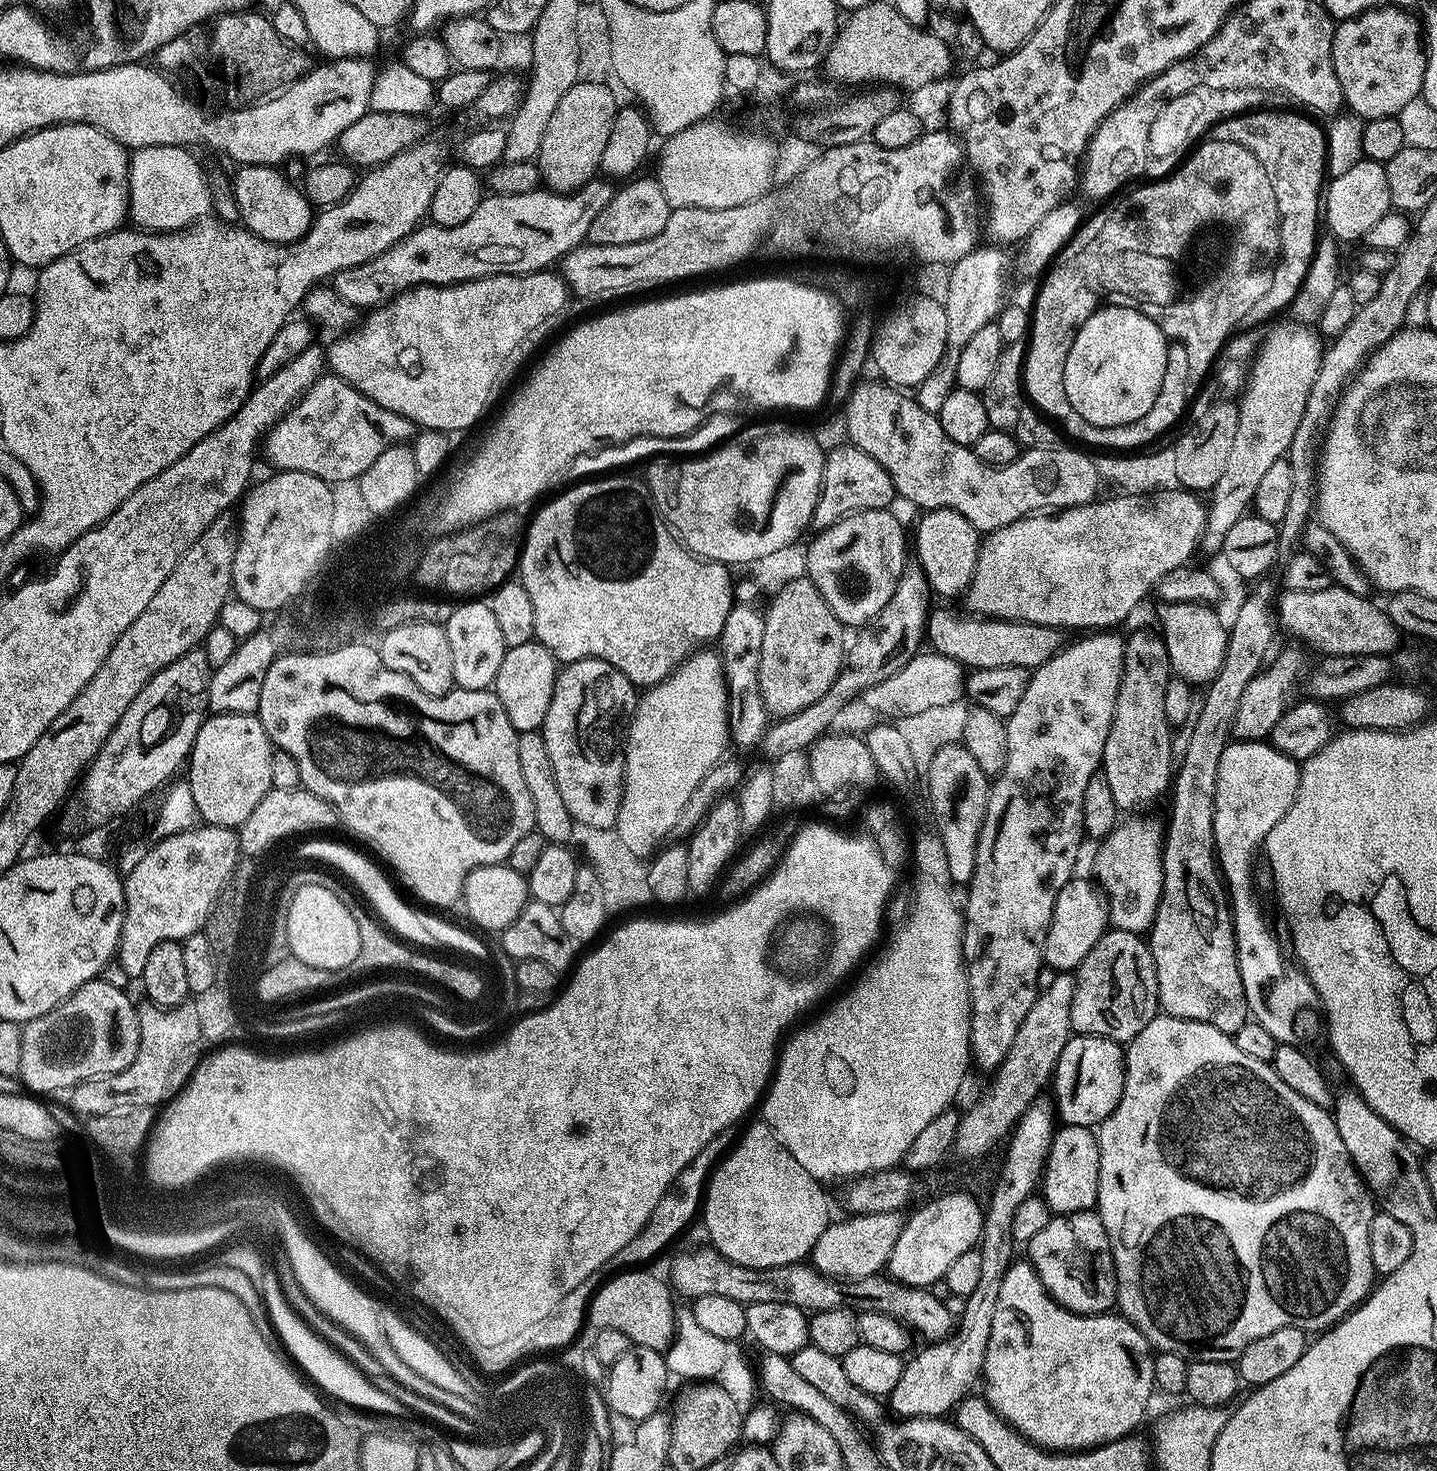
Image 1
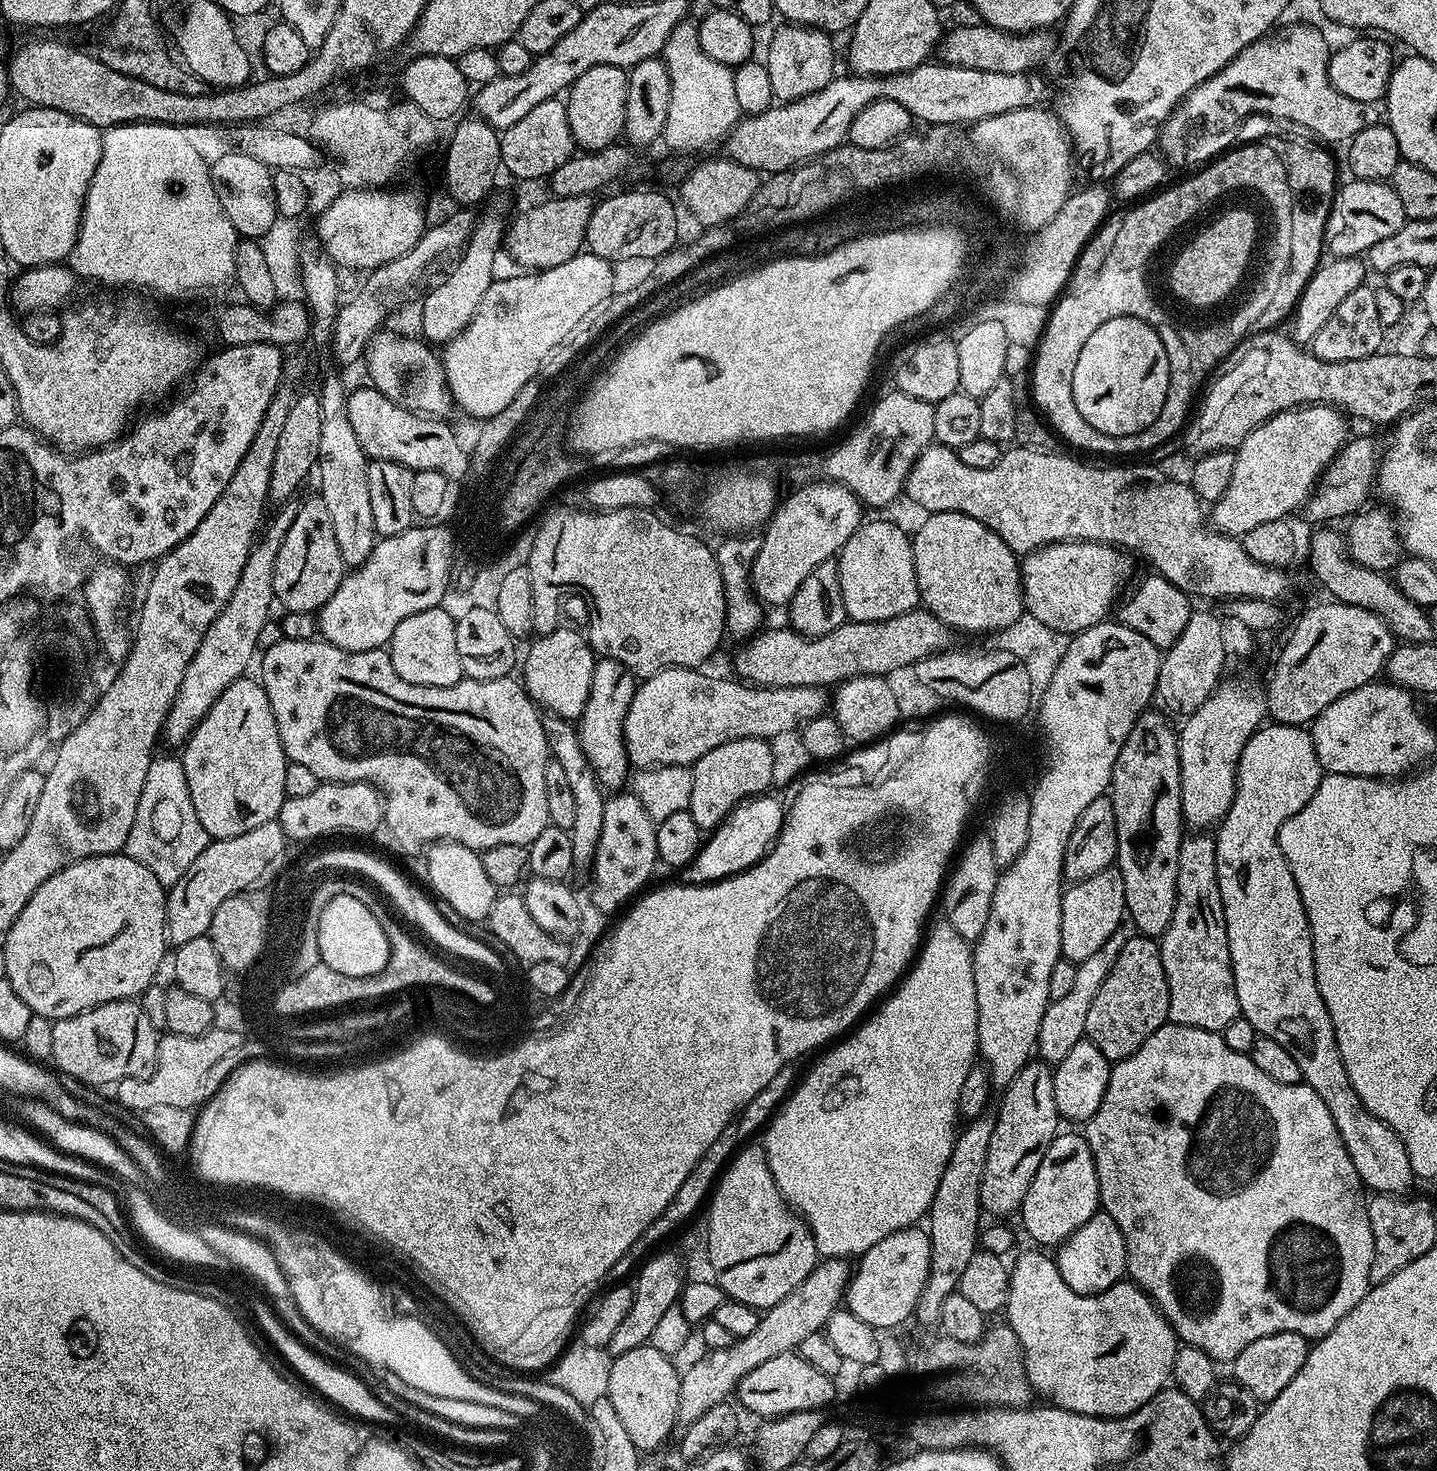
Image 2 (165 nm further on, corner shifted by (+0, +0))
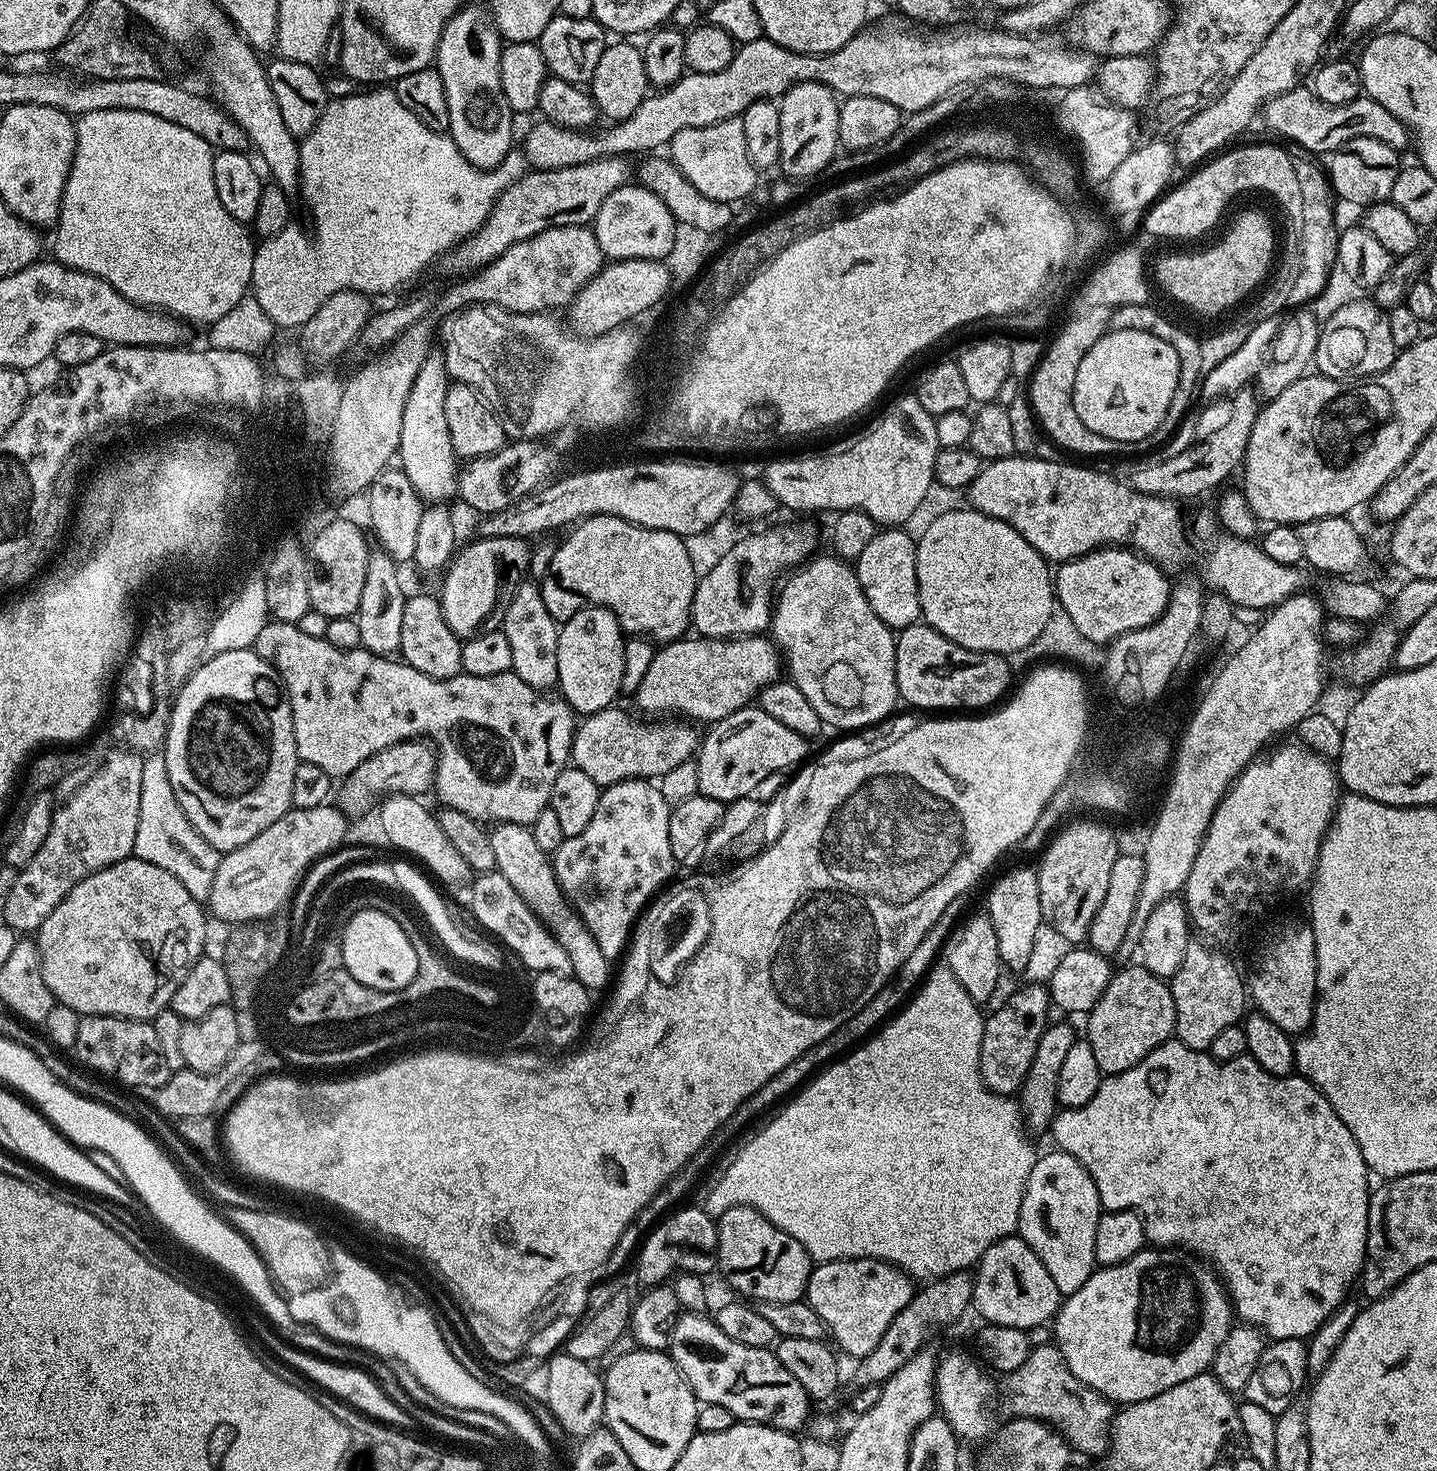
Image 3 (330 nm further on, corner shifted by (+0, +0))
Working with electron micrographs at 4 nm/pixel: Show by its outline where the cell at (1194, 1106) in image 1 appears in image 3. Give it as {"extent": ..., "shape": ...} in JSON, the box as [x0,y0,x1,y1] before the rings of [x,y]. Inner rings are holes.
{"extent":[1050,1038,1370,1340],"shape":[[[1175,1038],[1168,1040],[1162,1046],[1155,1048],[1150,1054],[1146,1054],[1146,1058],[1142,1058],[1142,1062],[1138,1062],[1134,1066],[1130,1066],[1130,1070],[1120,1072],[1116,1076],[1105,1075],[1100,1081],[1098,1090],[1094,1094],[1094,1098],[1090,1098],[1090,1102],[1086,1102],[1086,1106],[1078,1106],[1077,1108],[1065,1108],[1057,1111],[1056,1117],[1052,1120],[1050,1129],[1050,1137],[1059,1151],[1070,1154],[1074,1158],[1078,1158],[1078,1162],[1082,1162],[1082,1166],[1086,1166],[1086,1170],[1090,1174],[1090,1178],[1094,1178],[1094,1186],[1098,1190],[1098,1198],[1100,1199],[1101,1209],[1109,1212],[1117,1212],[1123,1208],[1131,1208],[1144,1219],[1144,1239],[1149,1245],[1155,1246],[1160,1250],[1183,1250],[1189,1254],[1195,1254],[1197,1257],[1203,1258],[1214,1269],[1220,1278],[1221,1284],[1224,1286],[1225,1292],[1228,1293],[1228,1299],[1232,1301],[1232,1310],[1237,1317],[1240,1316],[1245,1325],[1253,1328],[1259,1328],[1265,1337],[1272,1340],[1304,1340],[1314,1335],[1318,1330],[1318,1326],[1322,1326],[1322,1322],[1326,1322],[1326,1318],[1330,1318],[1336,1313],[1336,1309],[1349,1299],[1348,1291],[1354,1288],[1357,1283],[1360,1270],[1364,1267],[1364,1255],[1366,1254],[1366,1234],[1368,1233],[1368,1198],[1370,1195],[1370,1173],[1366,1162],[1362,1158],[1362,1150],[1358,1150],[1358,1142],[1354,1142],[1354,1134],[1350,1134],[1350,1130],[1346,1130],[1346,1122],[1342,1122],[1342,1118],[1338,1118],[1338,1114],[1334,1110],[1334,1106],[1330,1106],[1330,1102],[1317,1090],[1307,1078],[1293,1074],[1290,1076],[1275,1076],[1266,1070],[1262,1070],[1262,1066],[1258,1066],[1258,1062],[1254,1062],[1251,1056],[1245,1054],[1234,1058],[1230,1062],[1221,1062],[1214,1059],[1207,1051],[1199,1052],[1190,1046],[1186,1046],[1181,1040]]]}

